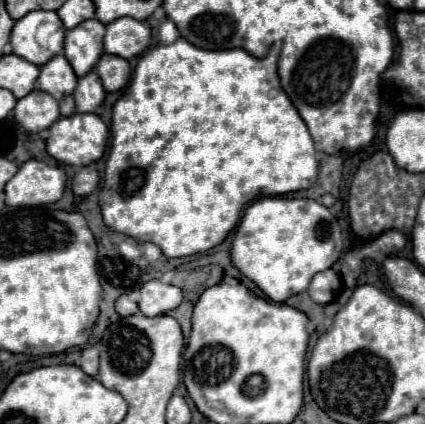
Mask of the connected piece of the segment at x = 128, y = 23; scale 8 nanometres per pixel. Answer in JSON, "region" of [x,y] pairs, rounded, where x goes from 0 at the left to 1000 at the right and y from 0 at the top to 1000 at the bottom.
{"region":[[[285,40],[275,50],[261,50],[247,73],[247,125],[280,130],[289,139],[308,139],[327,125],[336,125],[355,101],[355,68],[313,45],[313,40]]]}

